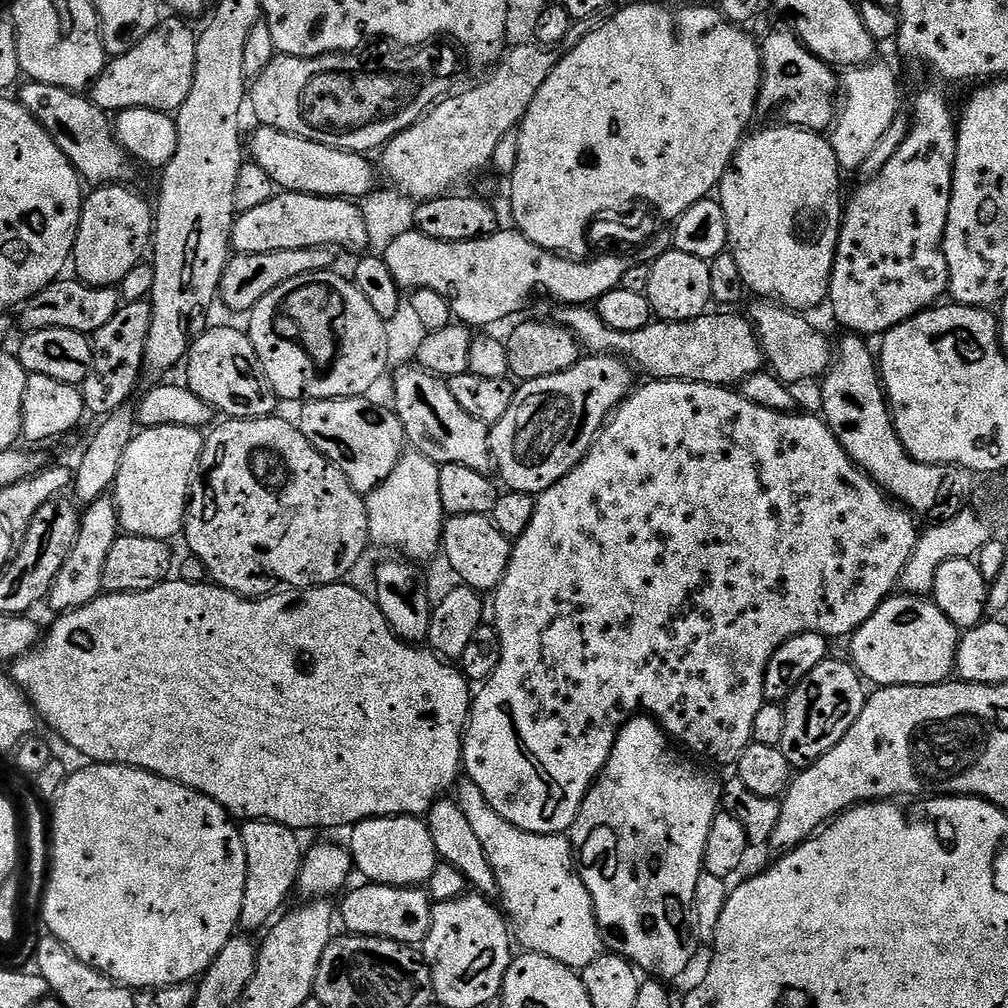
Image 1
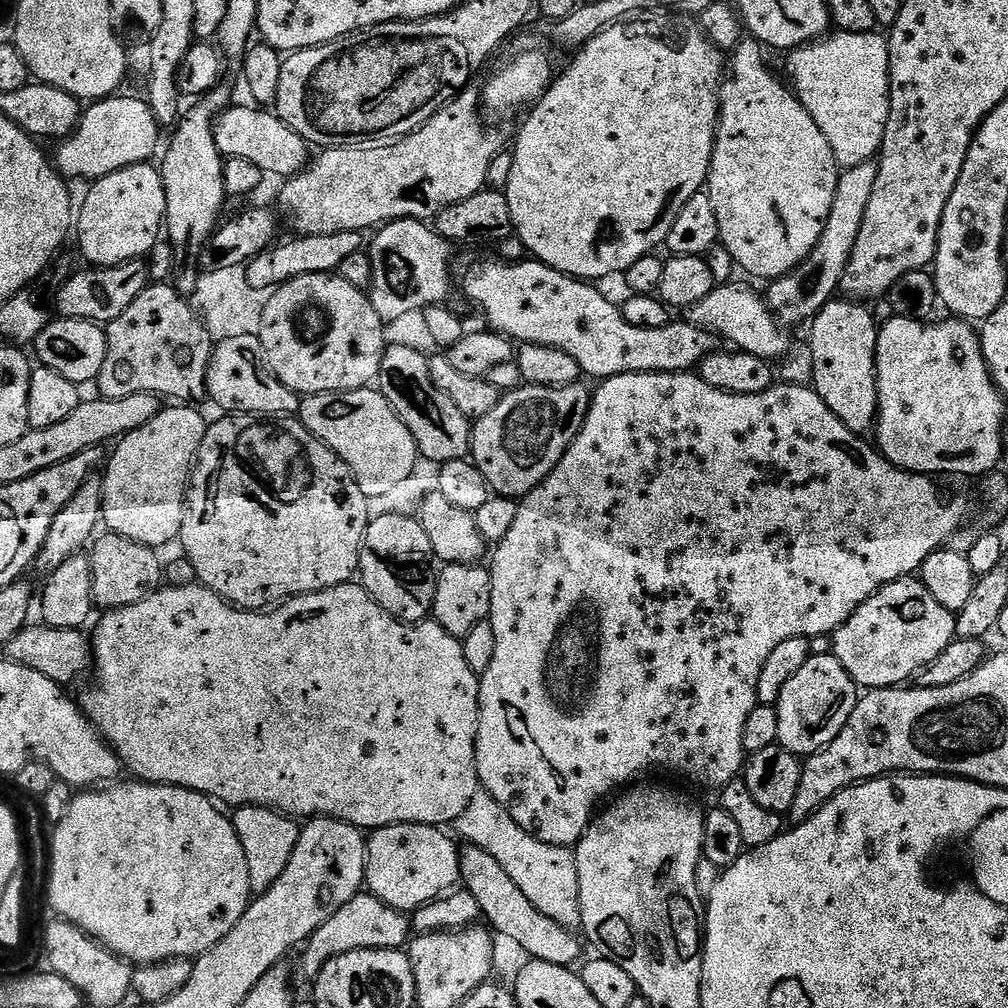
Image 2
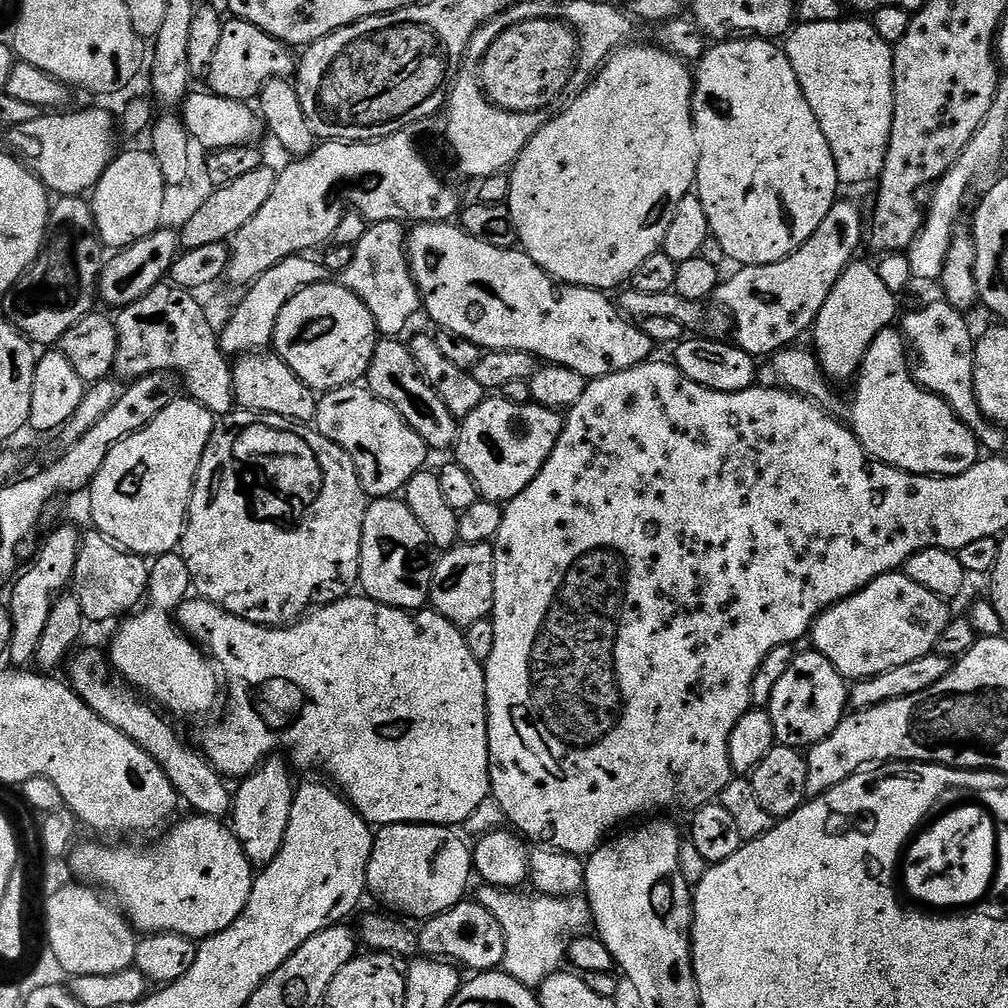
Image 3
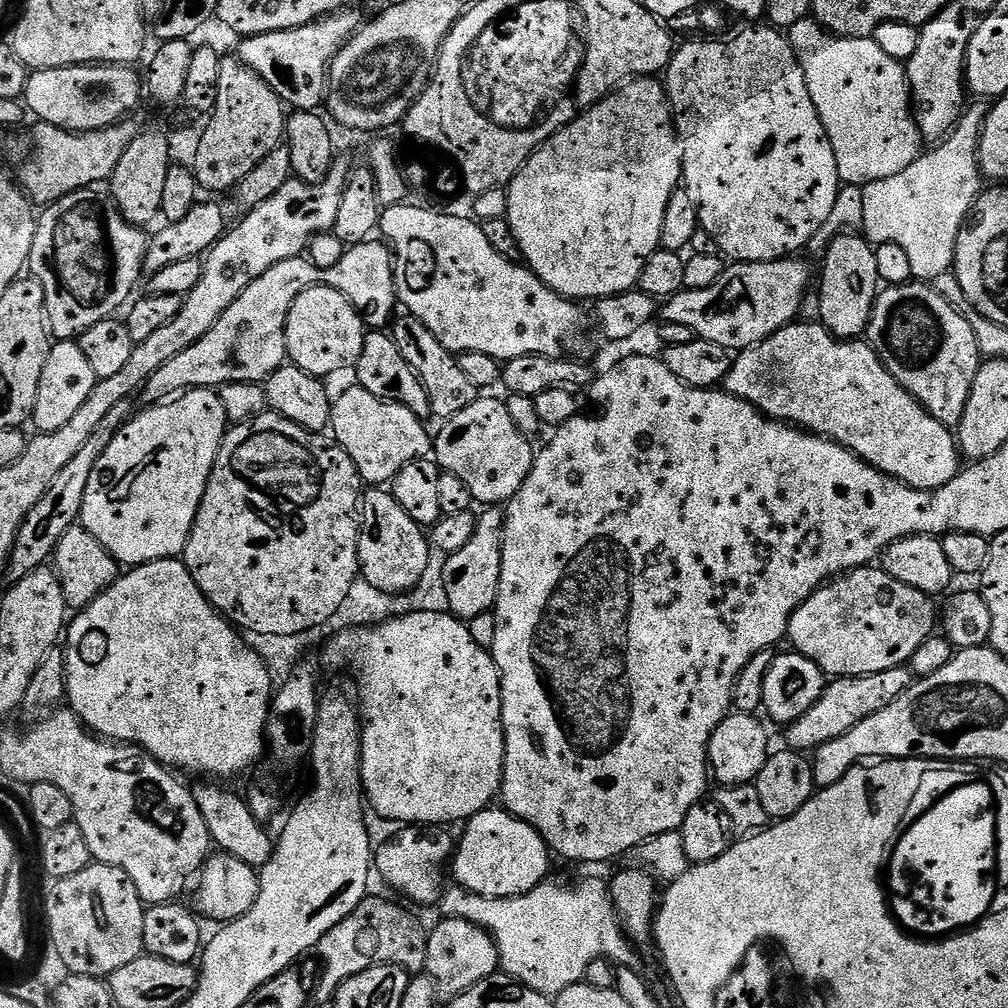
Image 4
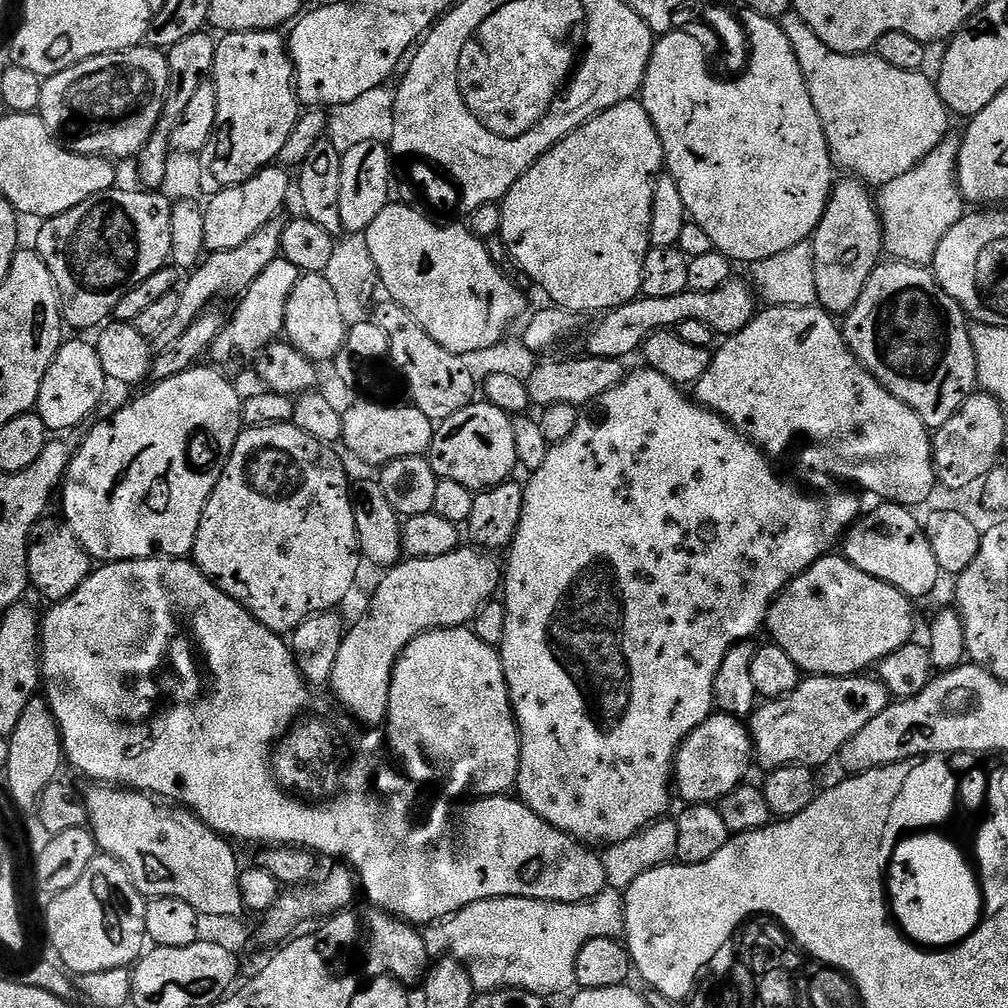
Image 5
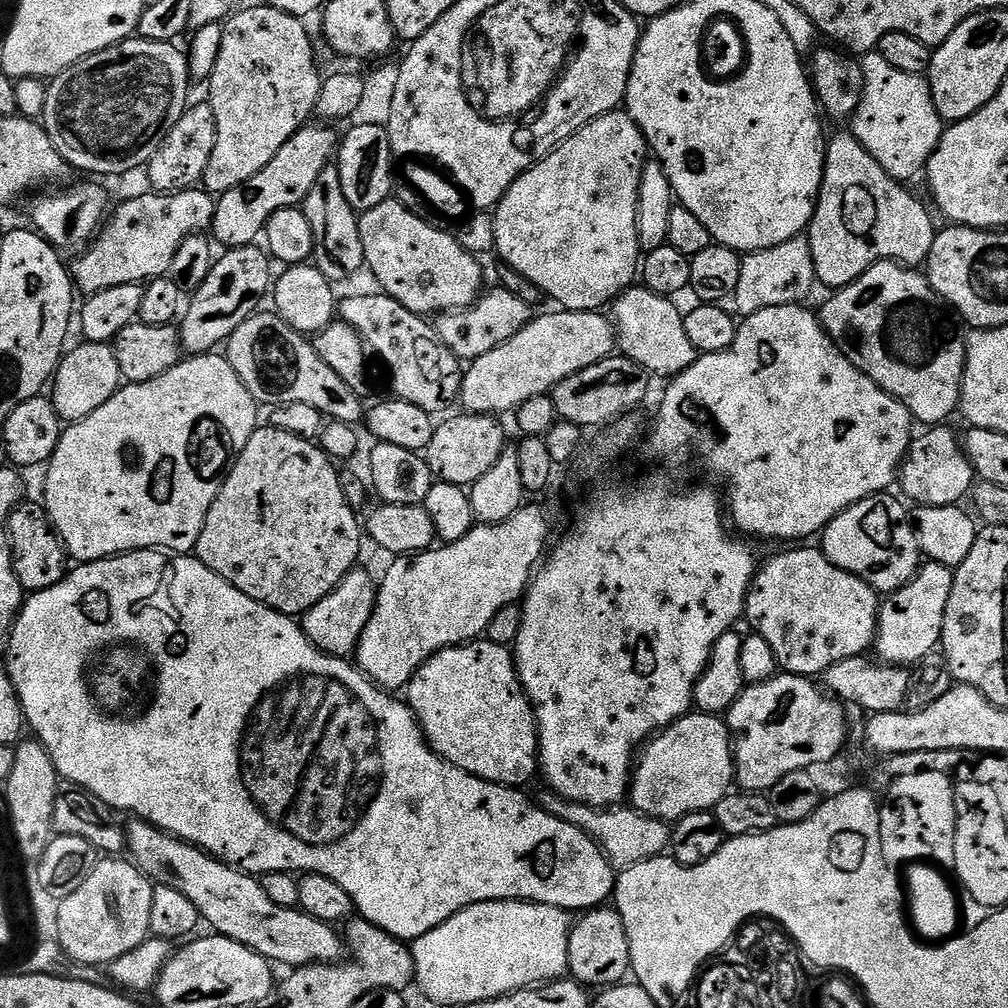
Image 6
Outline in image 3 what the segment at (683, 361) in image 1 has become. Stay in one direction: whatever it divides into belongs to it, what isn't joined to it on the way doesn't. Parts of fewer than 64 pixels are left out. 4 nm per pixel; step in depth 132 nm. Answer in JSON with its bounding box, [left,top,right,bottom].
[406,222,654,380]

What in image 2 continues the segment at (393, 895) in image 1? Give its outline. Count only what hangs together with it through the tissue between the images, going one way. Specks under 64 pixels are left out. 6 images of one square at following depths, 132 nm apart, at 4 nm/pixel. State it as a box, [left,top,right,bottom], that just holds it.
[298,894,410,982]

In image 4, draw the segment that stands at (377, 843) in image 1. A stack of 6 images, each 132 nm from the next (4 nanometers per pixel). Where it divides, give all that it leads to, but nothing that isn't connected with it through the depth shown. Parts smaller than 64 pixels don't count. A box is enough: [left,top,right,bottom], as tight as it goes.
[374,826,455,906]

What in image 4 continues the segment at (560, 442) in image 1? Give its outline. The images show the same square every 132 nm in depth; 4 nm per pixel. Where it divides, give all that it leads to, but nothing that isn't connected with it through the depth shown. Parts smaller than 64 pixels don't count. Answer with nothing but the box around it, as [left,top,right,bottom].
[434,398,534,506]

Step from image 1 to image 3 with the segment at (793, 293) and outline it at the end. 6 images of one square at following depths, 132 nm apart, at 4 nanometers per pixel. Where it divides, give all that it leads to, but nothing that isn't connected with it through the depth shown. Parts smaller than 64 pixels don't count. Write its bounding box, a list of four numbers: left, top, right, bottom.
[692,38,842,266]

